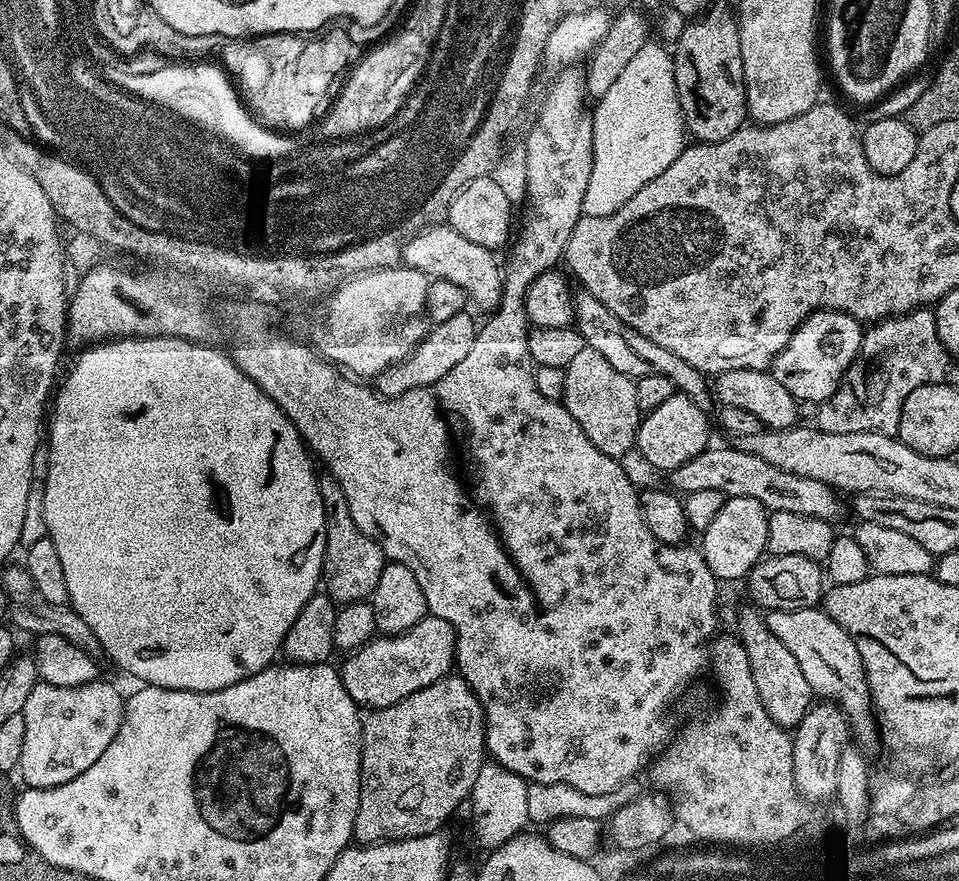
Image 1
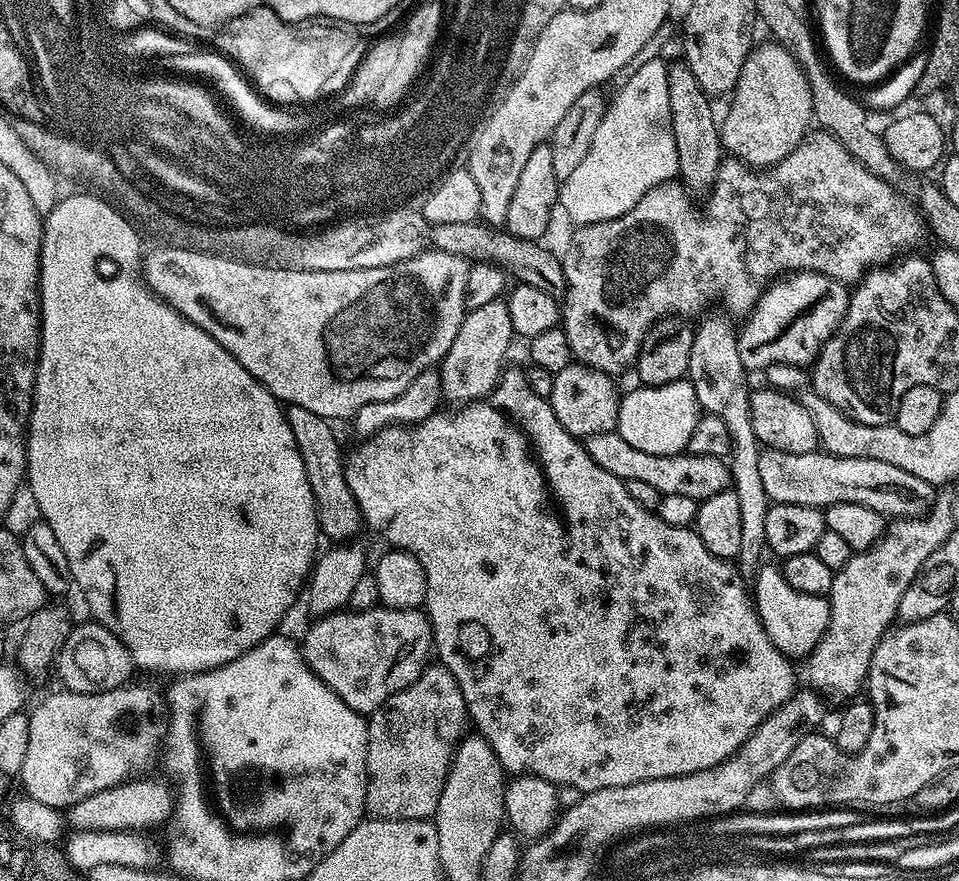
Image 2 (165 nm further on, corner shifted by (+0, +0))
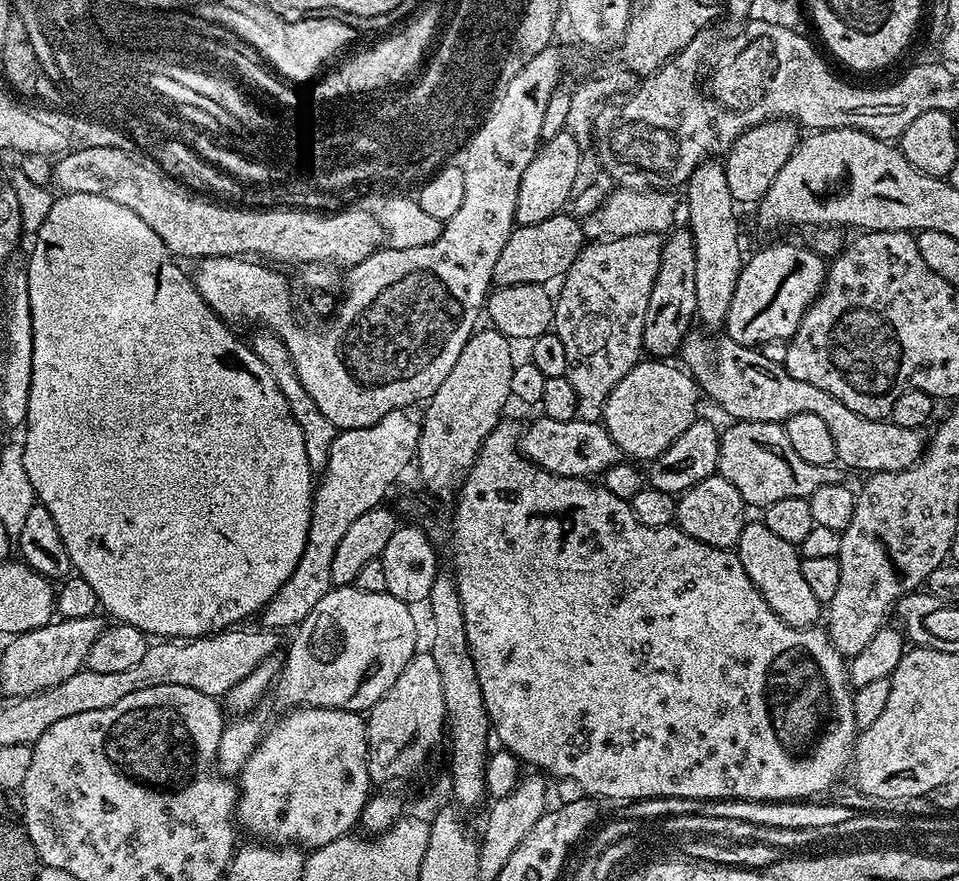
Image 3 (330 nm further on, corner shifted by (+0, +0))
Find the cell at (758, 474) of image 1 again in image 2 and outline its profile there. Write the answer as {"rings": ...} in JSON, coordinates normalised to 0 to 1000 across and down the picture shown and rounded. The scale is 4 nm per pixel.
{"rings":[[[643,489],[612,496],[611,507],[615,520],[619,520],[619,524],[624,524],[628,533],[632,533],[632,538],[640,538],[640,543],[652,547],[674,547],[677,552],[682,552],[682,556],[686,556],[689,563],[715,561],[715,565],[724,565],[729,570],[756,557],[763,548],[760,528],[750,518],[733,518],[716,511],[707,515],[674,515],[670,511],[657,506],[657,502],[653,502],[653,497],[649,497]]]}

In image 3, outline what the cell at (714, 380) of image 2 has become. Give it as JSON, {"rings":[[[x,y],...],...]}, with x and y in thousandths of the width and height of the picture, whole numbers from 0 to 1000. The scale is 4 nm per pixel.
{"rings":[[[739,179],[719,198],[717,217],[717,251],[715,257],[725,276],[726,301],[724,326],[728,333],[726,359],[738,372],[754,373],[759,367],[761,342],[765,339],[765,325],[770,325],[770,311],[774,303],[772,291],[772,254],[767,251],[770,233],[761,220],[761,207],[757,207],[754,185]]]}

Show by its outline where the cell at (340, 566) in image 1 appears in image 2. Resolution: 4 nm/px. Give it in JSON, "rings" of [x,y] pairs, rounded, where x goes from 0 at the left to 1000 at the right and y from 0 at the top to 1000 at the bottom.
{"rings":[[[299,460],[298,471],[302,479],[302,488],[307,488],[307,502],[315,515],[315,529],[319,529],[319,547],[323,547],[323,556],[327,561],[330,571],[330,591],[334,595],[334,603],[340,610],[343,608],[346,615],[367,615],[377,600],[377,587],[375,575],[365,561],[365,552],[361,547],[359,529],[361,526],[360,510],[355,510],[355,499],[350,496],[347,478],[336,474],[332,470],[323,470],[323,465],[315,465],[315,461]]]}

